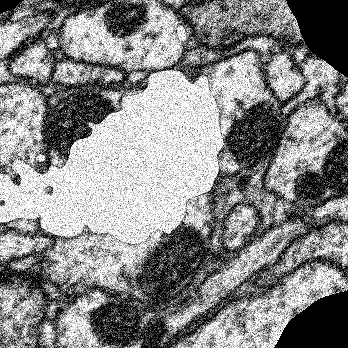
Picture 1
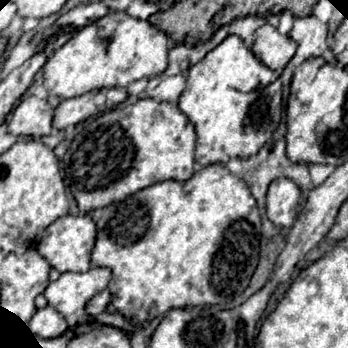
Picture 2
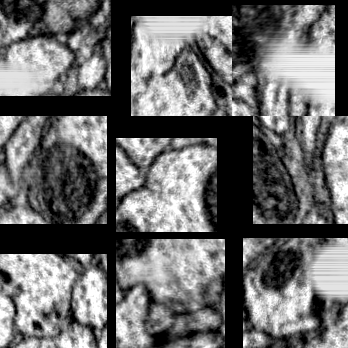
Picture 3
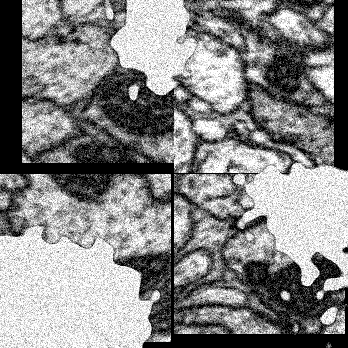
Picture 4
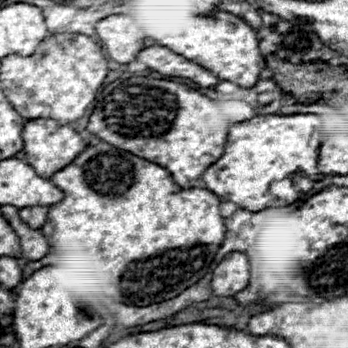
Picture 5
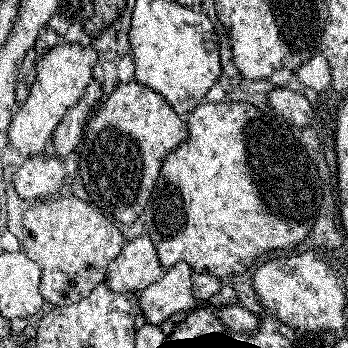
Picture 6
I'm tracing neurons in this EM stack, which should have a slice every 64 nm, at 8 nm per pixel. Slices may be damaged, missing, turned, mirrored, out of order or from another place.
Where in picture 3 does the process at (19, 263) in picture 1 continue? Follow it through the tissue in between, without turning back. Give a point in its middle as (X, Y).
(158, 323)

